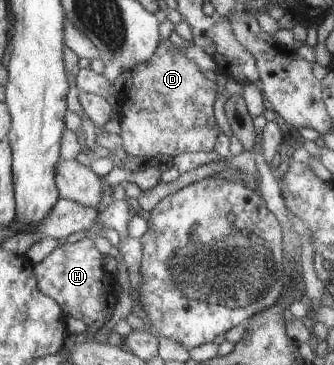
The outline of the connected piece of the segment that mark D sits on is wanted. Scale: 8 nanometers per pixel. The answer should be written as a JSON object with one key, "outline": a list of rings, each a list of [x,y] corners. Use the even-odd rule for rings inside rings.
{"outline":[[[169,38],[160,40],[158,48],[148,62],[138,63],[132,70],[133,86],[118,94],[120,110],[117,120],[121,124],[122,148],[128,156],[143,158],[149,162],[156,156],[175,158],[182,153],[205,152],[213,155],[213,146],[219,136],[219,126],[213,118],[213,102],[217,84],[209,82],[205,74],[189,60],[184,52],[172,44]]]}

